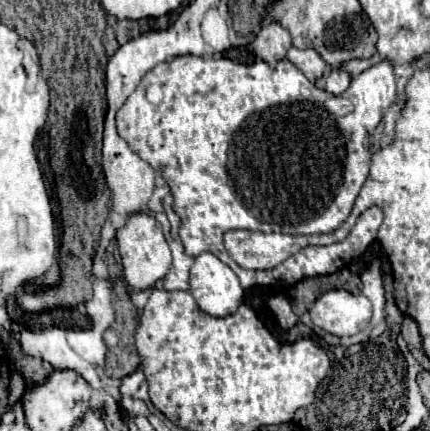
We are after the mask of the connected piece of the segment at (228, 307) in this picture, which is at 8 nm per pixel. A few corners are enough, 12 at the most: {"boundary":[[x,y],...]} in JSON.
{"boundary":[[214,254],[190,268],[190,292],[210,316],[232,314],[238,276]]}

